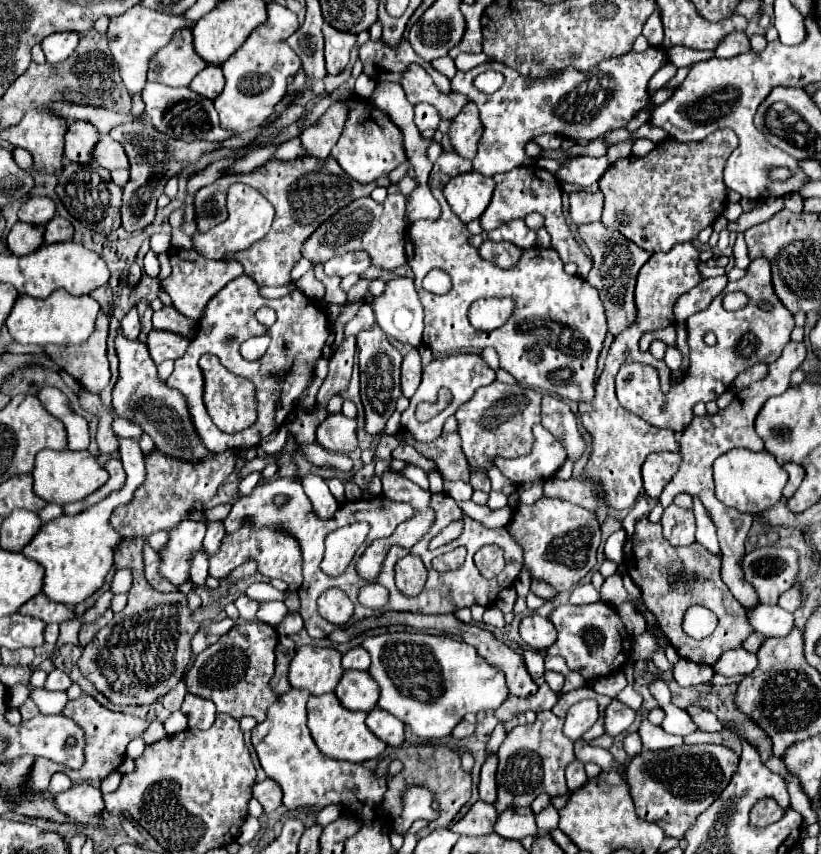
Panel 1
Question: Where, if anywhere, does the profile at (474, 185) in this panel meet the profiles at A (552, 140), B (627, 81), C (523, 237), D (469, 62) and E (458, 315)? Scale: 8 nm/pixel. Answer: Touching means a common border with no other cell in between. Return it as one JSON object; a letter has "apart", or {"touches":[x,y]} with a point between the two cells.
{"A":"apart","B":{"touches":[482,173]},"C":"apart","D":"apart","E":{"touches":[452,209]}}

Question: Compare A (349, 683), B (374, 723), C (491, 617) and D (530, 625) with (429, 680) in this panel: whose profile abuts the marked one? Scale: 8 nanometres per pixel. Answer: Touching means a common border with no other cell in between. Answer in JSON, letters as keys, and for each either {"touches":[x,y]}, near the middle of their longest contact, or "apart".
{"A":{"touches":[377,684]},"B":{"touches":[392,715]},"C":"apart","D":"apart"}

